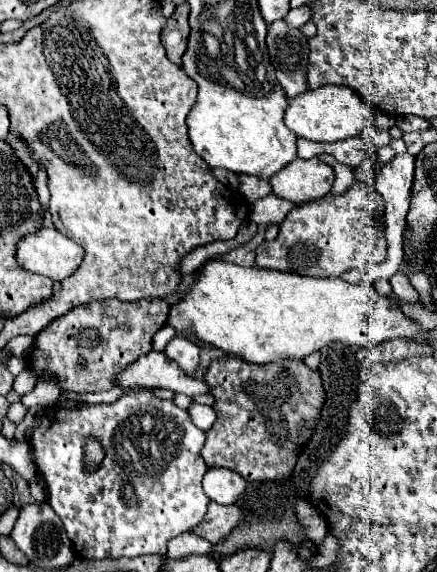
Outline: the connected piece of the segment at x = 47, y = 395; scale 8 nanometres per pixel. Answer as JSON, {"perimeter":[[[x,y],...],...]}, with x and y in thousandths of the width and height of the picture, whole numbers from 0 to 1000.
{"perimeter":[[[94,657],[85,664],[85,675],[76,685],[57,689],[48,696],[48,703],[62,713],[103,713],[103,710],[121,710],[140,692],[140,675],[135,664],[121,657]]]}

